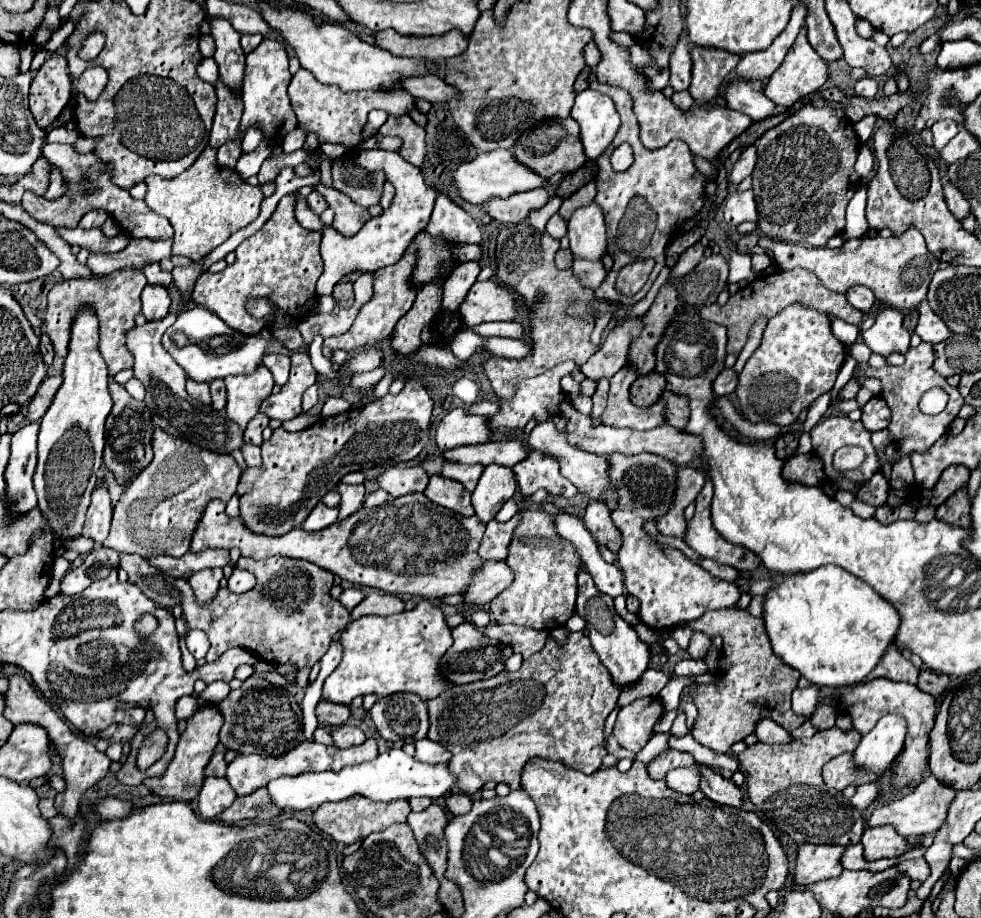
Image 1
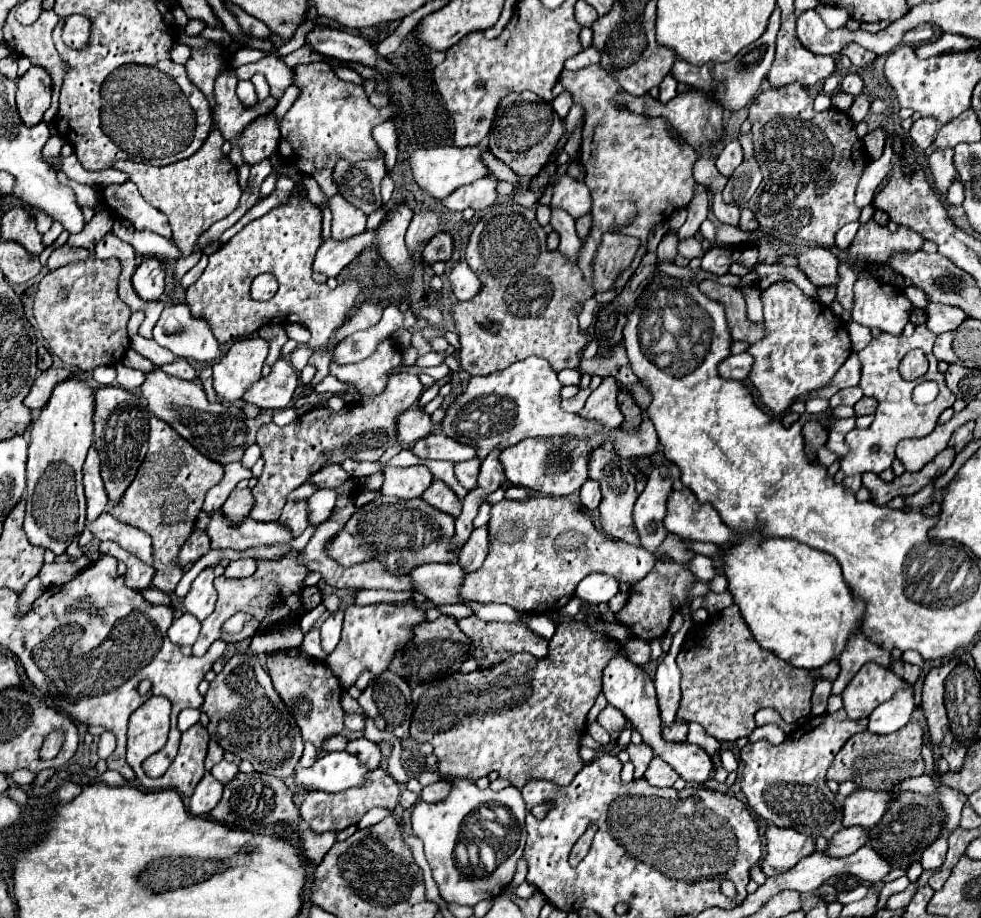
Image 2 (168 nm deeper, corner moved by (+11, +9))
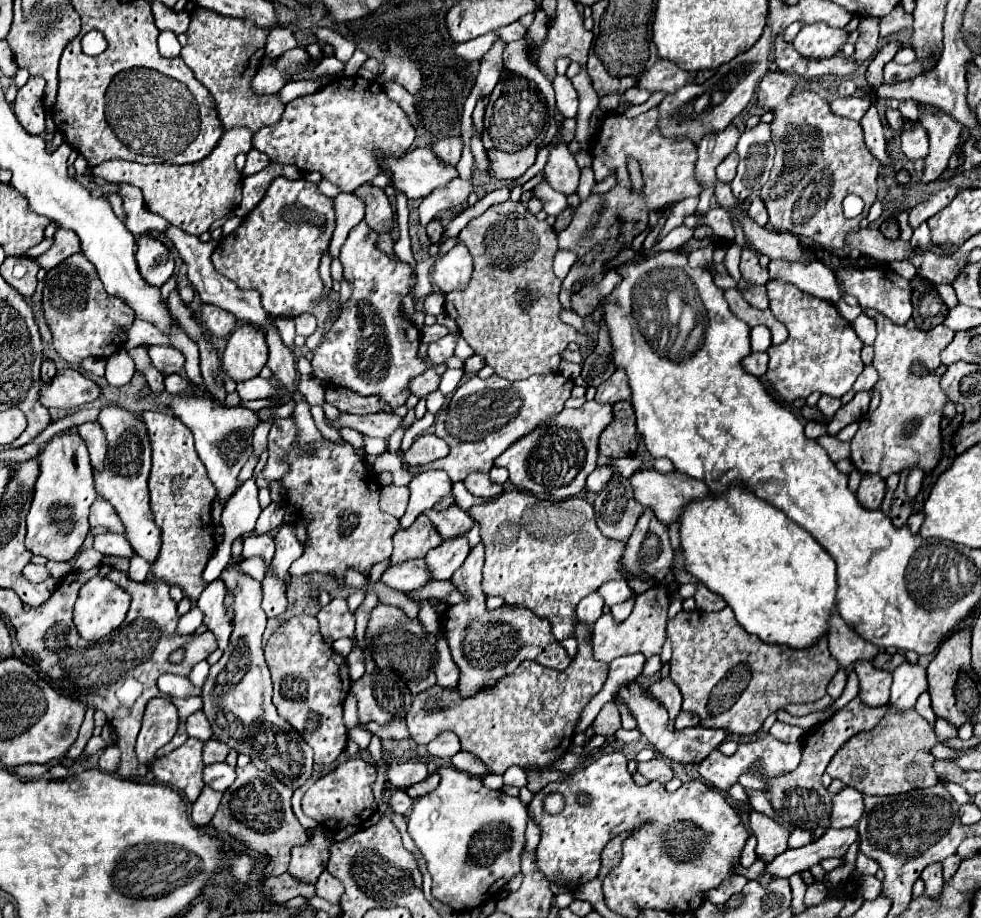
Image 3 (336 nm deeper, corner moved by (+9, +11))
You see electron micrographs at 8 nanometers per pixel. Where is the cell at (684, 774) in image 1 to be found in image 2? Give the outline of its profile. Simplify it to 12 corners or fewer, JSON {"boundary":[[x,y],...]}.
{"boundary":[[659,757],[643,777],[649,785],[671,787],[679,775]]}

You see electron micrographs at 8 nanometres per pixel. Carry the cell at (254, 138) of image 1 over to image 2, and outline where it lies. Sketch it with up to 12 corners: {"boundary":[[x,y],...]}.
{"boundary":[[239,81],[237,95],[243,105],[257,103],[251,81]]}

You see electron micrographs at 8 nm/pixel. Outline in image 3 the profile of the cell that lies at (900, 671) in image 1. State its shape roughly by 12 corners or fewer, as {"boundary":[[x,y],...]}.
{"boundary":[[831,617],[829,651],[841,667],[873,661],[879,647]]}

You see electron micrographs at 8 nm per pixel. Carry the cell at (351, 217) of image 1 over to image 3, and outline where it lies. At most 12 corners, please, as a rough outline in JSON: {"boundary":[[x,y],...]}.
{"boundary":[[365,221],[339,259],[353,295],[313,355],[325,385],[391,407],[453,355],[447,335],[417,355],[399,311],[411,267]]}

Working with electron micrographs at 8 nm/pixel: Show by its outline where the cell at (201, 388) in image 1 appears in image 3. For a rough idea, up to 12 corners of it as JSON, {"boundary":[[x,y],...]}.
{"boundary":[[149,347],[157,371],[163,375],[181,373],[183,353],[173,347]]}

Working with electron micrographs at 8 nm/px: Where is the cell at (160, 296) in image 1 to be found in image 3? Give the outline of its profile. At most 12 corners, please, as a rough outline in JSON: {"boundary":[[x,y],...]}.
{"boundary":[[151,235],[137,243],[141,277],[161,287],[175,267],[167,247]]}

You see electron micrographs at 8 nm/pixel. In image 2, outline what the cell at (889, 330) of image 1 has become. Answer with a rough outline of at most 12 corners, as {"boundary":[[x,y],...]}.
{"boundary":[[873,277],[855,283],[853,319],[899,335],[911,301]]}

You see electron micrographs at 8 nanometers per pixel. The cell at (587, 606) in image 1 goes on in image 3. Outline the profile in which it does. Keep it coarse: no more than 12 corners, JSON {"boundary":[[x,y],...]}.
{"boundary":[[637,681],[615,701],[659,755],[699,765],[727,737],[723,729],[669,727],[665,707]]}

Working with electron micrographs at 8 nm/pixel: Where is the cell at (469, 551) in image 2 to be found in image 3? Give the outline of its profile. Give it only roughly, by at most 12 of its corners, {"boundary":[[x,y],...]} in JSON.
{"boundary":[[483,543],[451,581],[441,617],[463,695],[525,659],[571,661],[551,623],[525,607],[485,609]]}

